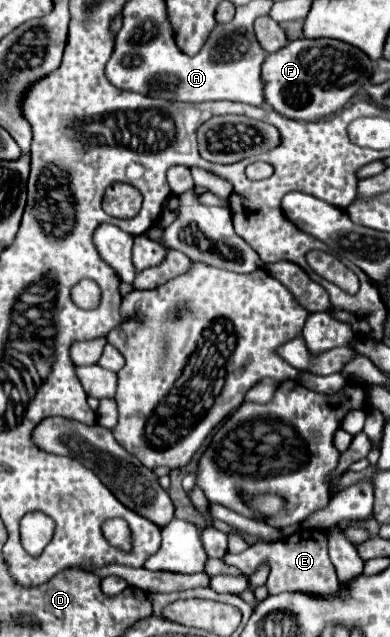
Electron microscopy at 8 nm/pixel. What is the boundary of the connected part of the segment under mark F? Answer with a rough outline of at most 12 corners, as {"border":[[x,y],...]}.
{"border":[[292,40],[262,62],[264,102],[316,122],[368,82],[340,40]]}

